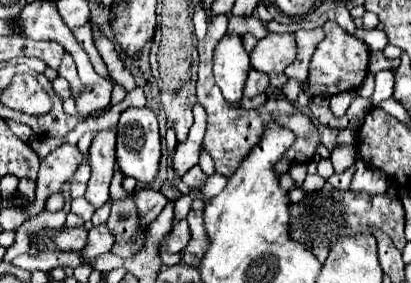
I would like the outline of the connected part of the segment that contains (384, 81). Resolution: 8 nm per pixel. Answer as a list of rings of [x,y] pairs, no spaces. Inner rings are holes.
[[[382,70],[376,74],[376,88],[374,88],[374,96],[372,96],[372,104],[378,106],[382,100],[390,98],[394,92],[394,74],[390,70]]]

